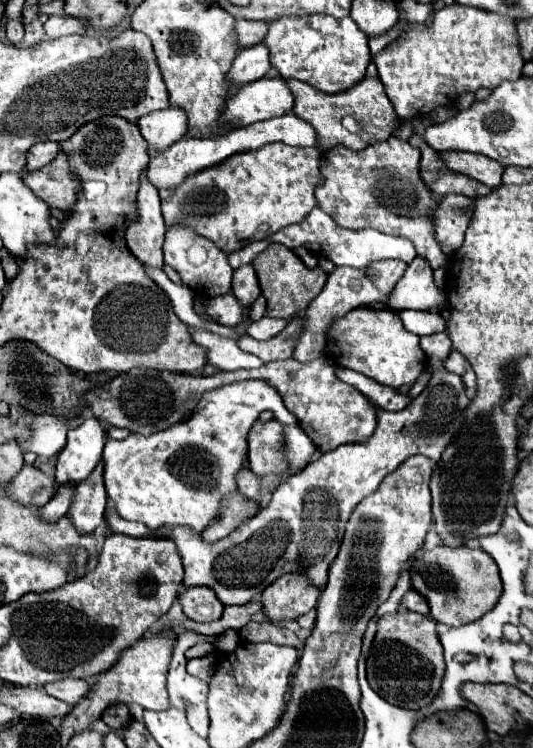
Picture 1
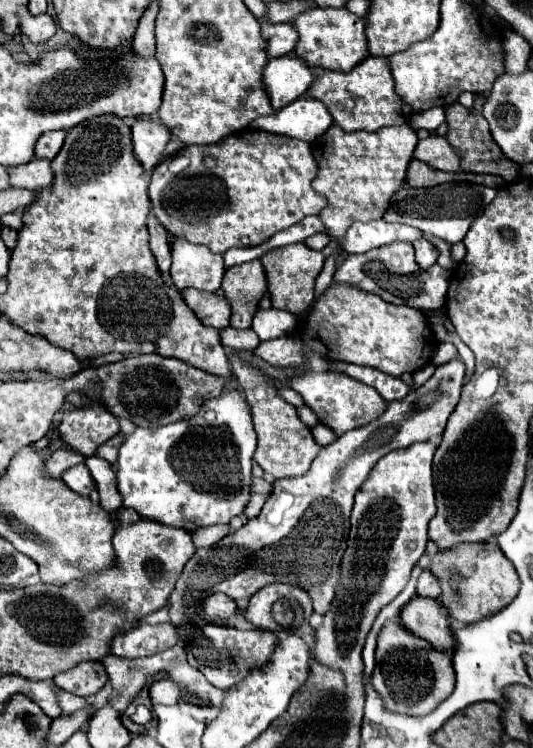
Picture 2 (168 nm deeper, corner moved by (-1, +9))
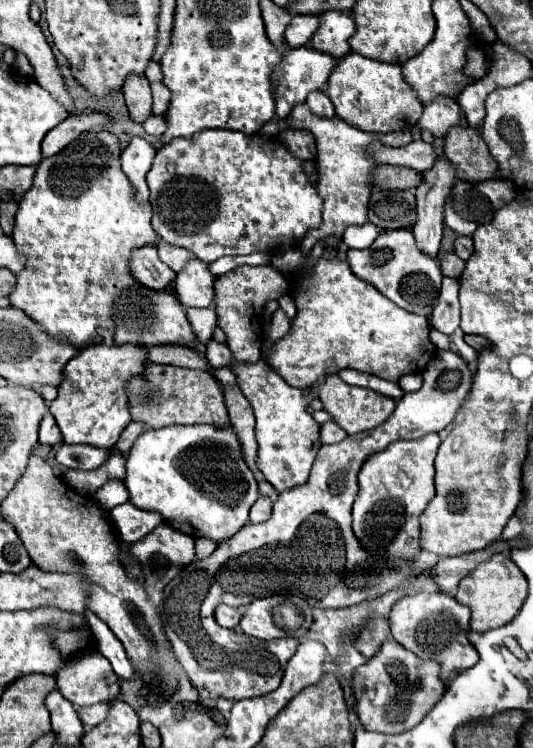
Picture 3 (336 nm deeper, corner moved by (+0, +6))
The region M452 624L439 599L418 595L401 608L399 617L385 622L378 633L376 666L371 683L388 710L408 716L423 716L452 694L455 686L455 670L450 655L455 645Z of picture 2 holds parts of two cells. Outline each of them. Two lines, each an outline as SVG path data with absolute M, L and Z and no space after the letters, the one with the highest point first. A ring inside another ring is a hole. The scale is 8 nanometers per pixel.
M416 595L401 608L399 617L408 631L434 645L437 650L454 649L453 622L439 599Z
M400 617L387 620L378 633L376 666L371 677L374 691L383 698L391 712L423 716L446 700L455 686L455 670L450 651L437 650L402 625Z

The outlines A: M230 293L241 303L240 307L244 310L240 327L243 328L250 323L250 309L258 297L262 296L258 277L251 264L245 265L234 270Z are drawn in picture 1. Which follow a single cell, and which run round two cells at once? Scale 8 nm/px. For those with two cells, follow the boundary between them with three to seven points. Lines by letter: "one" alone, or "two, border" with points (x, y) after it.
A: one

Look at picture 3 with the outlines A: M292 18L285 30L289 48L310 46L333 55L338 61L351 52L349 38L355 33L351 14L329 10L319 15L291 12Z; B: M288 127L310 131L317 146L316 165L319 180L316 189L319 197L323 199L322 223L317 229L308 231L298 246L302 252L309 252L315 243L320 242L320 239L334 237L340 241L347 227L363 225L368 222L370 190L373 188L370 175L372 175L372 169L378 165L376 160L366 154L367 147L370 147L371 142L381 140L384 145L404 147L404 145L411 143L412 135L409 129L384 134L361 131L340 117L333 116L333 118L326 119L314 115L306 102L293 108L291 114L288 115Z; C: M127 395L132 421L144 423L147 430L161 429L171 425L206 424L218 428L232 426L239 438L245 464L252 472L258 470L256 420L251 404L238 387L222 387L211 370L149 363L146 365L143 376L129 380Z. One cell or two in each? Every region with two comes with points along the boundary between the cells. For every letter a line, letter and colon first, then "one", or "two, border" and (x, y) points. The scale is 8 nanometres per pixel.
A: two, border (320, 16), (319, 25), (310, 38), (309, 44)
B: one
C: two, border (223, 387), (221, 393), (231, 425)

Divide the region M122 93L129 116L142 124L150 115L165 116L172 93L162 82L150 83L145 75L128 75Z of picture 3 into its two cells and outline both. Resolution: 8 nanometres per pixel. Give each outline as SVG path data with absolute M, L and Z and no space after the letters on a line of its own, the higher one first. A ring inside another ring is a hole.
M128 75L122 90L132 121L142 124L153 115L150 81L145 75Z
M162 82L150 83L152 92L152 111L154 115L165 116L169 109L172 93Z

